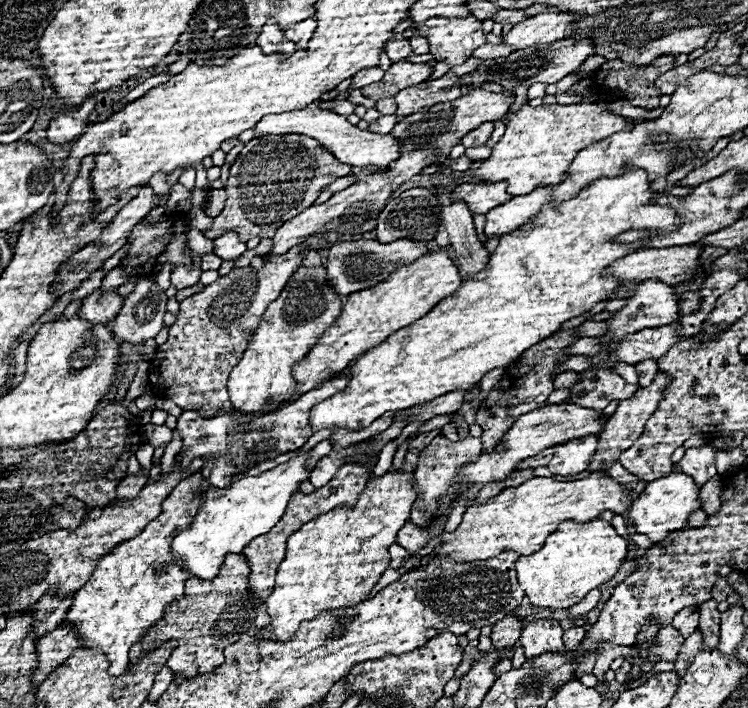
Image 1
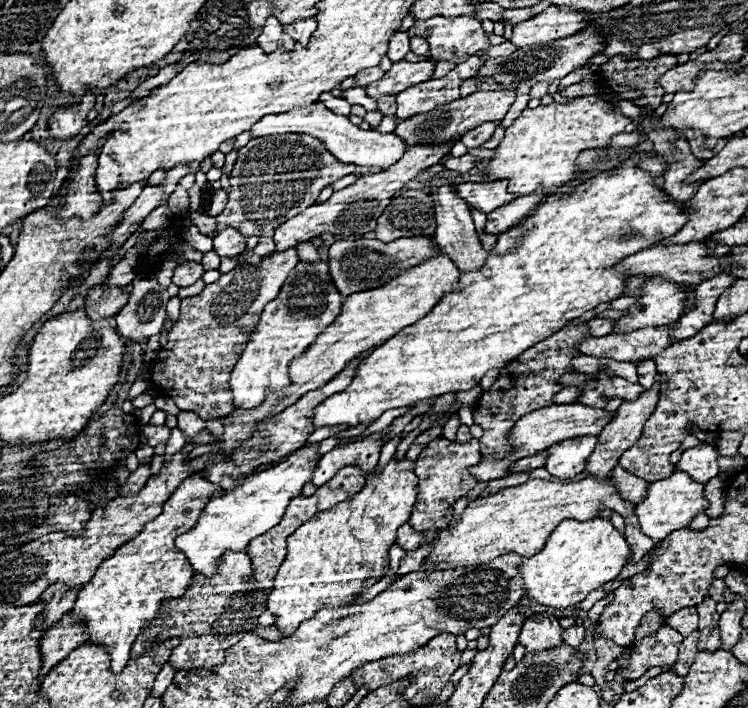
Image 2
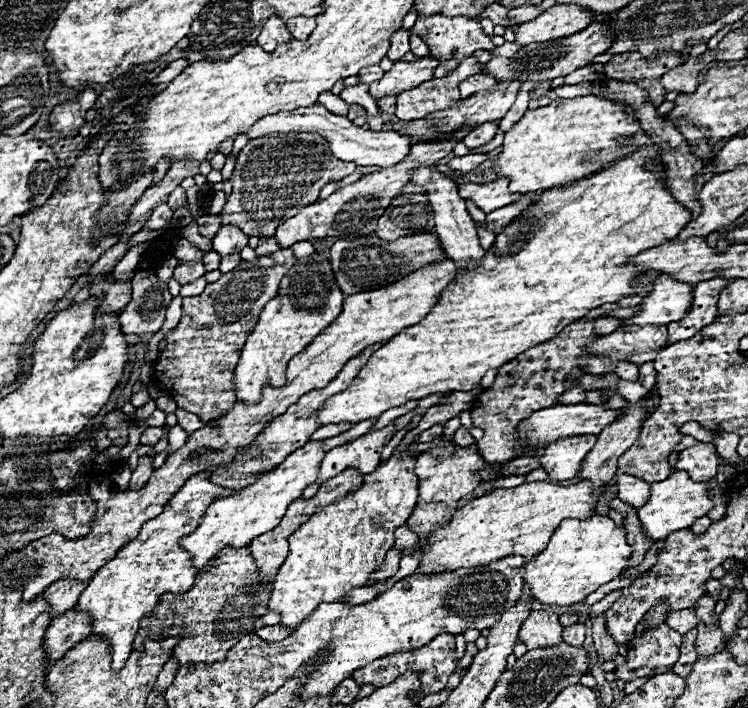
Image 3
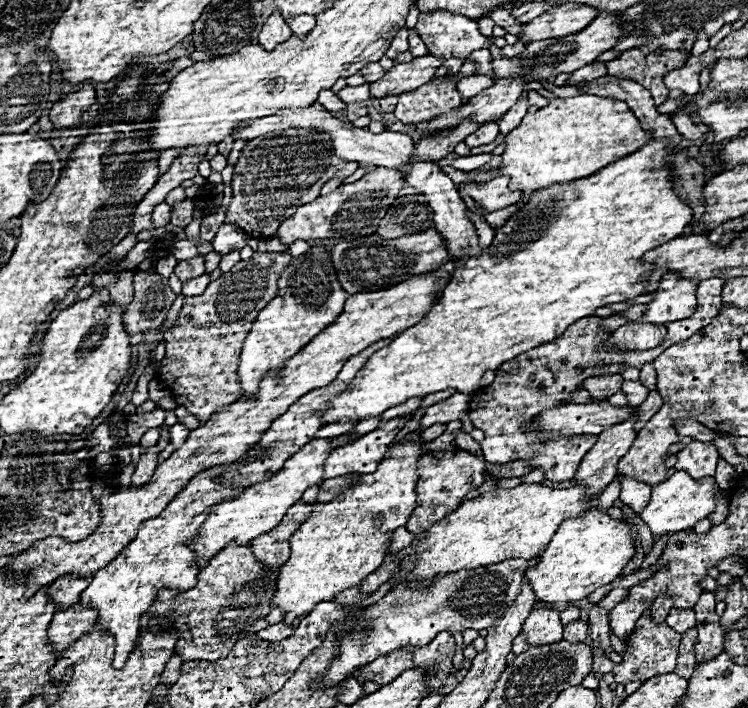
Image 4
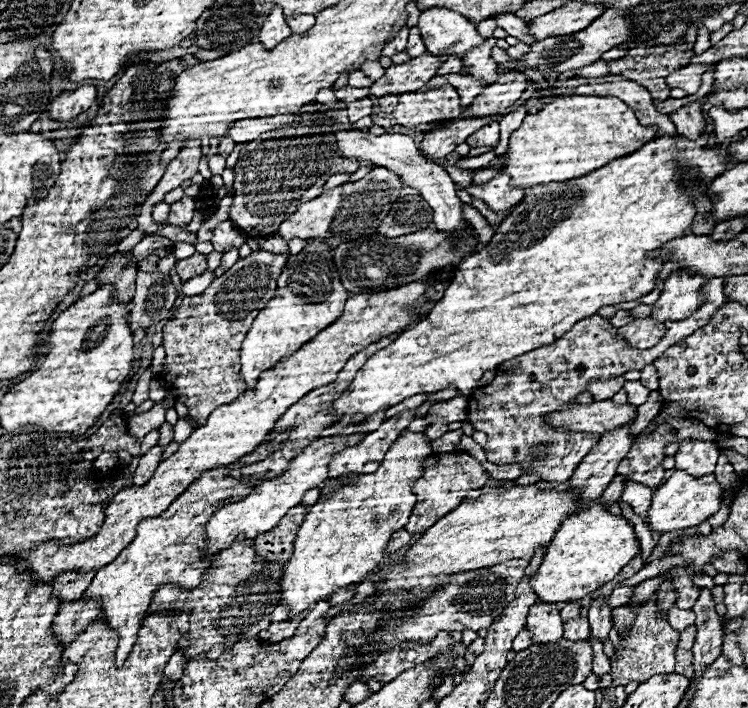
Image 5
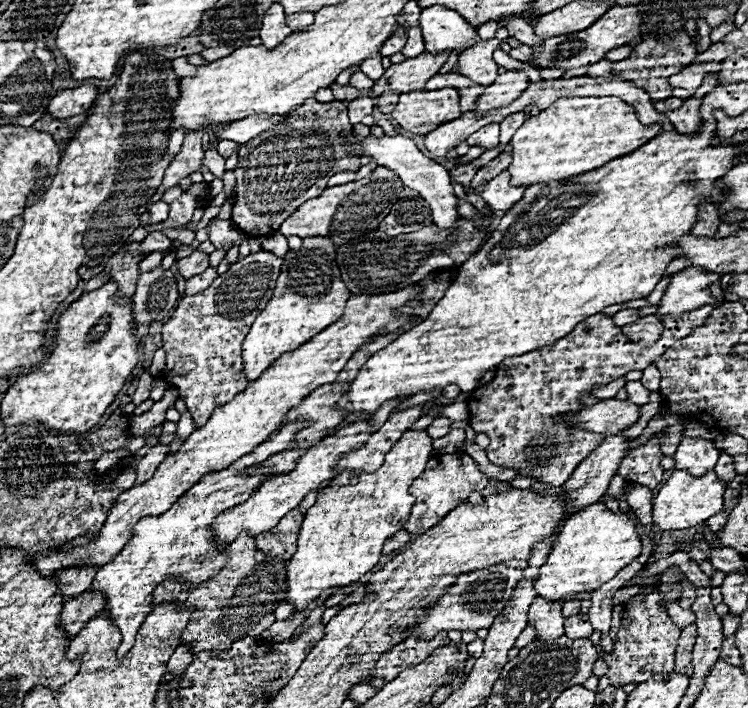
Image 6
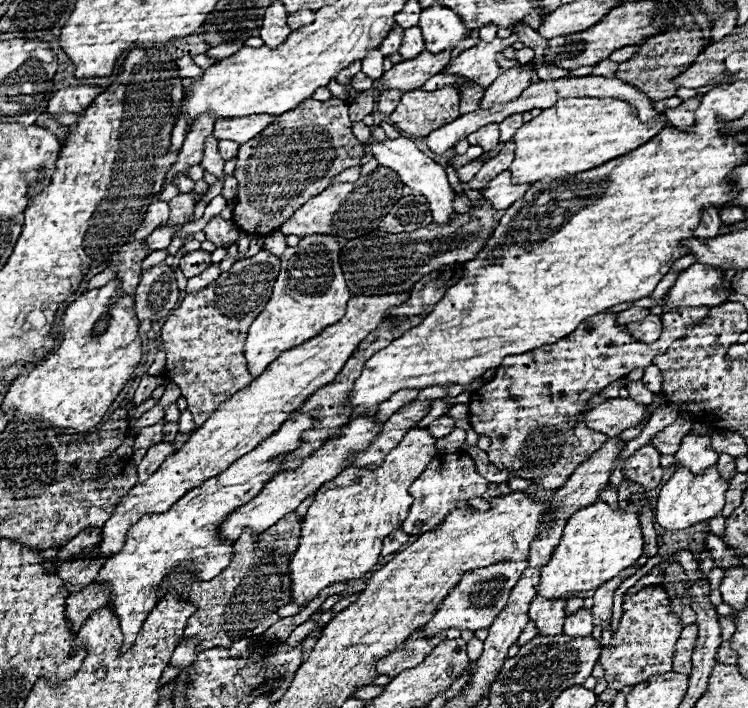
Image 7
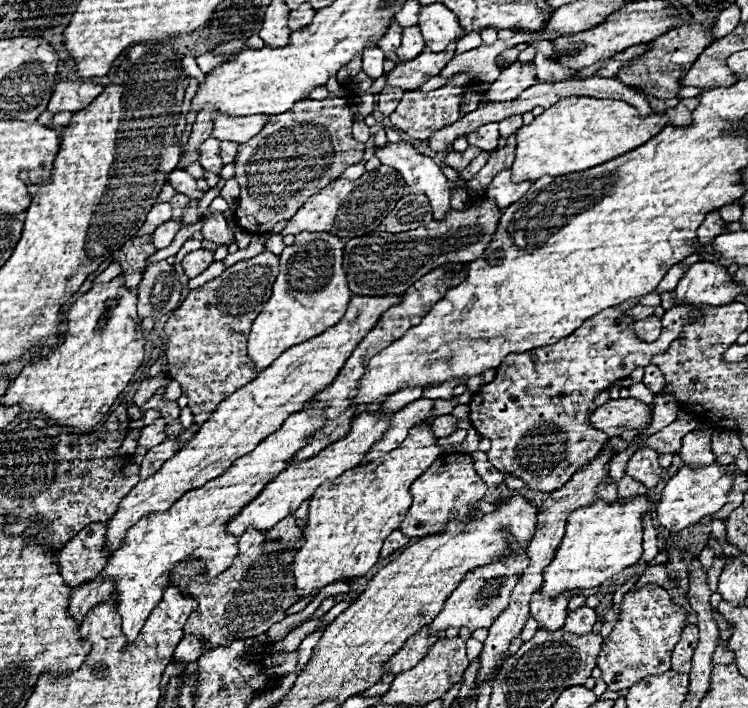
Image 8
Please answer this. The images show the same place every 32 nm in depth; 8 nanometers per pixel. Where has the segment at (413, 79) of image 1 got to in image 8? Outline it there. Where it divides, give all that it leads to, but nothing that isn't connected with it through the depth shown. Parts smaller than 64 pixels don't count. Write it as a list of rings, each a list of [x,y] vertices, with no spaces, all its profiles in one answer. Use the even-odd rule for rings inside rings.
[[[456,42],[450,44],[446,52],[426,52],[424,48],[418,58],[396,64],[396,68],[388,74],[386,84],[400,86],[402,90],[416,90],[420,84],[440,74],[440,70],[454,58],[454,50],[456,50]]]

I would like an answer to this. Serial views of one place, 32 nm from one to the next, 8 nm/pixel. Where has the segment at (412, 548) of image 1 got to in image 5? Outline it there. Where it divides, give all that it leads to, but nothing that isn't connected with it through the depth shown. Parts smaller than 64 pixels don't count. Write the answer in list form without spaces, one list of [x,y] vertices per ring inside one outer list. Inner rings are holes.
[[[406,530],[394,532],[394,536],[392,536],[392,538],[388,540],[388,544],[386,544],[386,554],[392,554],[392,552],[408,546],[410,540],[412,540],[412,534],[410,534],[410,532],[406,532]]]

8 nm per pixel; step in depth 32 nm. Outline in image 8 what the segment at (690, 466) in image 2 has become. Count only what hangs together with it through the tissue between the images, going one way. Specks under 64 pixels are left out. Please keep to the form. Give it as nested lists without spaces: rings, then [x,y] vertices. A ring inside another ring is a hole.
[[[698,424],[696,430],[688,432],[682,438],[682,448],[678,456],[686,466],[706,466],[714,464],[716,456],[710,450],[710,436],[714,434],[714,428],[704,428],[704,424]]]

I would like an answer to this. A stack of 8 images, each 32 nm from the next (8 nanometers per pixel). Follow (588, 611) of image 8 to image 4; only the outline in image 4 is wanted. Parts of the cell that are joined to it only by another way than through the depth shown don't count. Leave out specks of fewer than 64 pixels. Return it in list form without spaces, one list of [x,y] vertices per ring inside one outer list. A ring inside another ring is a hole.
[[[574,620],[564,626],[564,638],[570,642],[582,642],[588,636],[588,622],[586,620]]]

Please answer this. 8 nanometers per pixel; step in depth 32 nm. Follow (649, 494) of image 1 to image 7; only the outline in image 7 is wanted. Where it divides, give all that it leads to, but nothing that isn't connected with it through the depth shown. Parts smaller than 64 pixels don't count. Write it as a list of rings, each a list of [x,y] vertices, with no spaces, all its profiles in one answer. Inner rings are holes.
[[[678,468],[674,472],[674,476],[664,484],[664,488],[660,490],[658,496],[658,504],[654,510],[654,518],[658,522],[660,528],[664,530],[684,530],[690,528],[698,522],[704,522],[708,518],[714,518],[722,508],[724,508],[724,494],[730,486],[728,478],[722,478],[718,474],[718,468],[708,468],[700,474],[694,474],[686,468]]]

